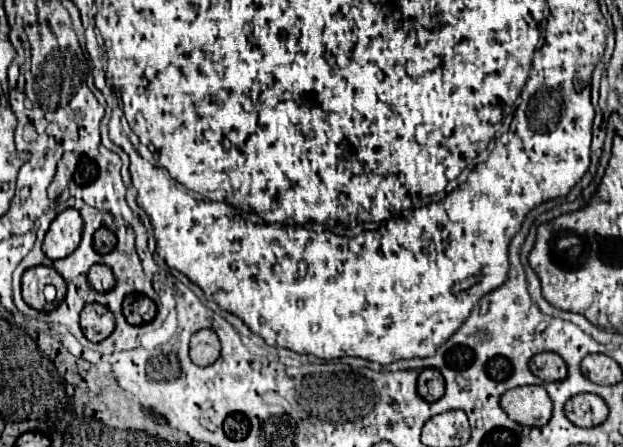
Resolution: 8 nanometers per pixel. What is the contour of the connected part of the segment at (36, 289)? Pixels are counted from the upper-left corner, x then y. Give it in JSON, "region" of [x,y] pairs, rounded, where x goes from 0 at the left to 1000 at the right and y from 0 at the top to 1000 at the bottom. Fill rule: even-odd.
{"region":[[[58,595],[58,600],[48,600],[48,604],[39,609],[35,662],[39,662],[39,676],[48,689],[64,694],[64,698],[80,698],[80,694],[87,694],[103,671],[103,662],[106,662],[106,631],[103,631],[103,622],[87,600]],[[74,635],[87,635],[93,644],[93,662],[90,662],[87,680],[77,680],[71,671],[67,649],[71,649]]]}

